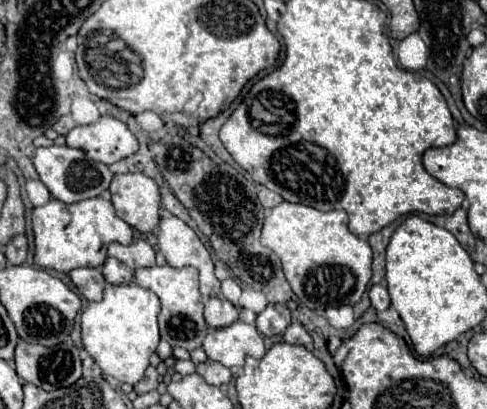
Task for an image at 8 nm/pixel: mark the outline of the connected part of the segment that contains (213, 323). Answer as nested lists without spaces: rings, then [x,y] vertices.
[[[223,297],[205,299],[205,321],[209,329],[225,329],[239,319],[239,311]]]

